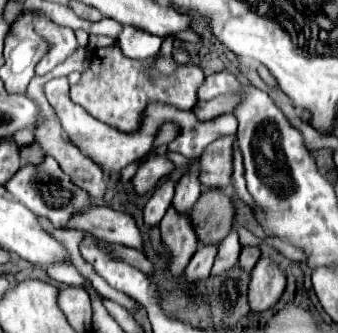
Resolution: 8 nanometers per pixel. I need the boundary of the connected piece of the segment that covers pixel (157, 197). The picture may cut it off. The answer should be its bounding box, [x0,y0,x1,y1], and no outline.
[143,180,177,226]

